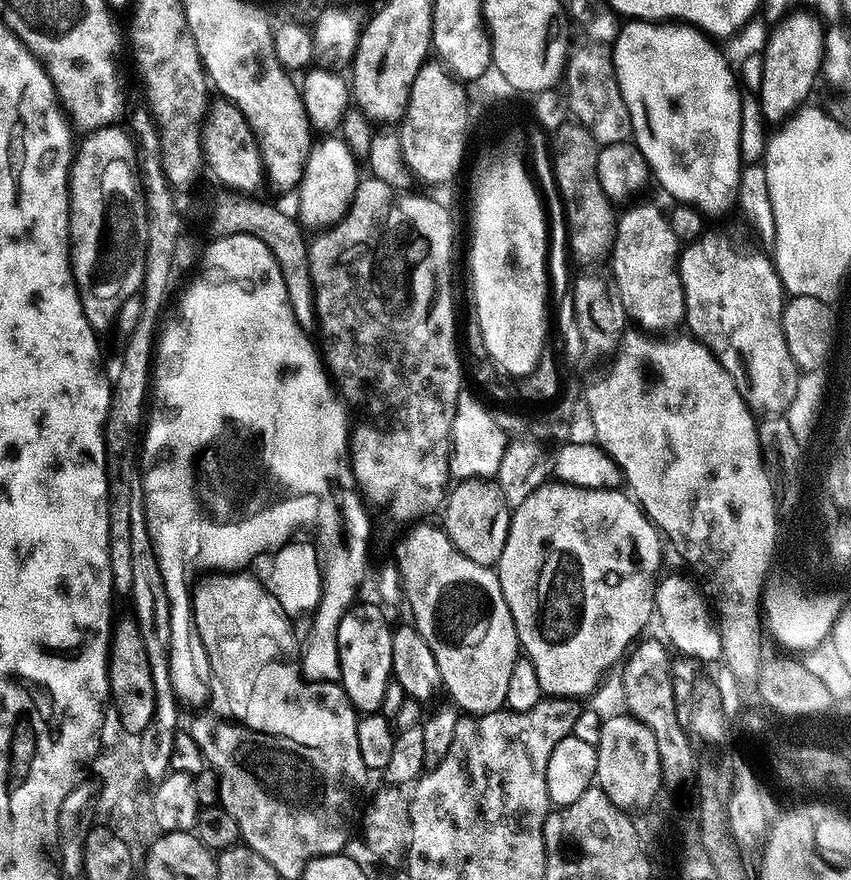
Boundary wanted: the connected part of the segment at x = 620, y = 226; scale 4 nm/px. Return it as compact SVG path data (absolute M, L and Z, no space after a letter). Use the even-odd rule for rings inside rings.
M636 204L623 213L619 213L616 221L616 239L612 241L611 279L614 281L616 293L625 313L637 320L639 327L648 334L664 334L669 330L676 330L684 324L684 291L680 281L678 261L682 251L681 241L677 240L674 230L670 226L668 216L660 213L652 204Z

